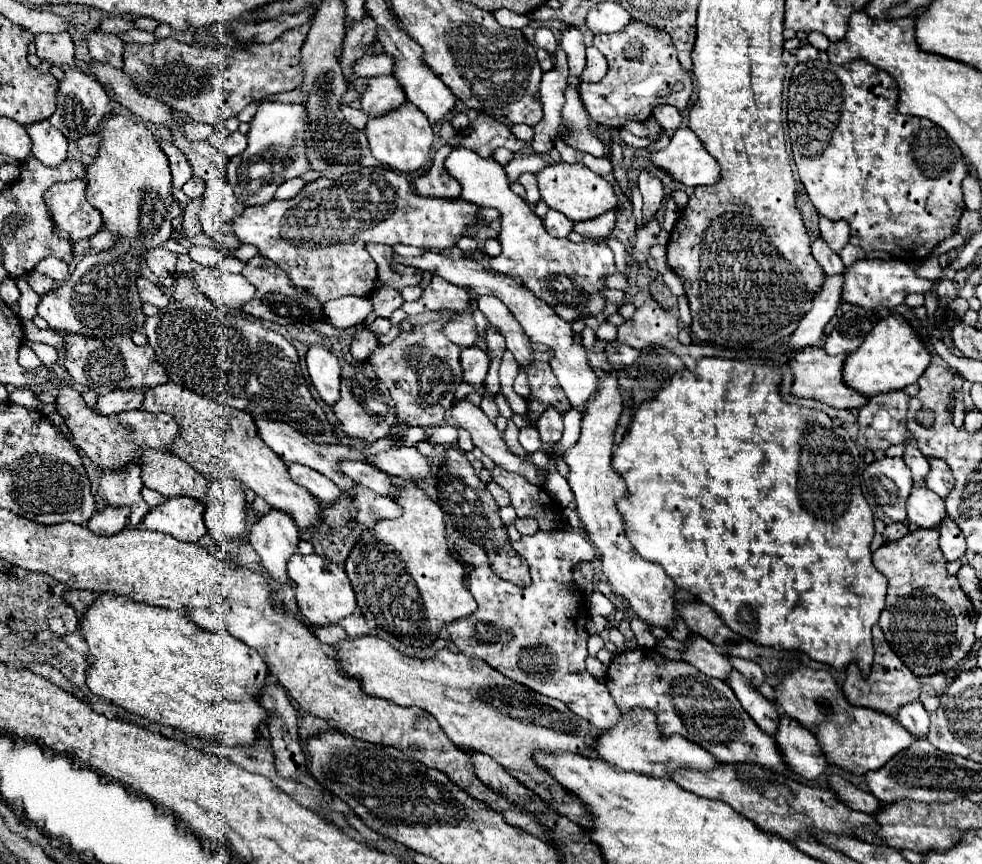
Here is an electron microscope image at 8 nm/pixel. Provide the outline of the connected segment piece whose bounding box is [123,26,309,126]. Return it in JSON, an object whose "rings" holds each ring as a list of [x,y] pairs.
{"rings":[[[297,26],[283,32],[271,44],[249,44],[245,48],[231,48],[220,43],[219,46],[205,46],[199,42],[183,44],[175,38],[163,38],[163,40],[157,40],[155,44],[125,44],[123,72],[133,78],[141,94],[157,98],[173,110],[187,112],[195,122],[205,122],[215,126],[237,116],[247,104],[265,100],[271,94],[295,90],[303,82],[299,60],[301,60],[301,46],[305,42],[307,32],[309,32],[309,26]]]}

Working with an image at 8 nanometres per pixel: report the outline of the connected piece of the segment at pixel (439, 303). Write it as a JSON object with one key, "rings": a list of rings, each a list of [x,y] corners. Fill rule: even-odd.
{"rings":[[[433,276],[431,284],[423,290],[423,296],[417,302],[403,302],[401,310],[407,316],[415,316],[427,310],[441,310],[441,308],[447,308],[459,314],[467,304],[469,304],[469,294],[463,288],[449,284],[439,276]]]}

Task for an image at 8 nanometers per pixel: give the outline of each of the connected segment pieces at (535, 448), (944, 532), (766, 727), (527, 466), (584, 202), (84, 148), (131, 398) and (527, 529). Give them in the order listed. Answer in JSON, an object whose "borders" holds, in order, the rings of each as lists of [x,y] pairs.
{"borders":[[[[525,426],[519,430],[519,442],[529,454],[541,452],[541,450],[551,450],[551,452],[557,450],[557,444],[541,444],[541,438],[537,436],[537,428],[533,426]]],[[[945,518],[939,524],[939,546],[947,560],[959,560],[965,554],[965,538],[963,532],[957,528],[957,524],[951,518]]],[[[737,670],[729,672],[729,680],[727,684],[733,688],[737,700],[741,702],[741,706],[745,708],[745,712],[755,720],[755,724],[769,736],[775,736],[777,730],[777,720],[779,720],[779,712],[775,710],[775,706],[763,698],[753,686],[751,682],[739,674]]],[[[457,400],[451,406],[449,416],[457,422],[459,428],[471,434],[475,448],[479,448],[485,456],[489,456],[497,466],[525,476],[531,484],[539,484],[535,464],[531,460],[521,460],[519,456],[509,452],[503,438],[499,436],[499,430],[489,422],[489,418],[477,404],[469,400]]],[[[567,162],[551,164],[537,174],[537,182],[539,182],[541,198],[547,202],[547,206],[565,214],[573,222],[597,218],[617,208],[617,194],[613,186],[605,178],[585,168],[583,164],[567,164]]],[[[87,134],[87,136],[83,136],[83,138],[77,140],[77,148],[83,154],[87,154],[87,156],[95,156],[97,150],[99,150],[99,142],[97,140],[99,140],[97,134]]],[[[145,388],[135,390],[115,390],[105,396],[99,396],[99,410],[103,414],[119,414],[125,410],[139,410],[143,402]]],[[[517,518],[515,520],[515,528],[519,530],[519,534],[535,534],[539,530],[539,524],[535,520],[525,520],[525,518]]]]}

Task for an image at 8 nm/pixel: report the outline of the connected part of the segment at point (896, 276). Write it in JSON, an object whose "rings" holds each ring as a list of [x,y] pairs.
{"rings":[[[859,260],[845,270],[843,284],[843,302],[861,306],[867,312],[877,312],[877,308],[895,308],[903,304],[909,292],[931,292],[933,282],[917,276],[913,268],[909,268],[901,260]]]}

